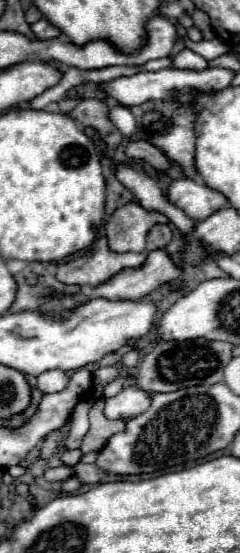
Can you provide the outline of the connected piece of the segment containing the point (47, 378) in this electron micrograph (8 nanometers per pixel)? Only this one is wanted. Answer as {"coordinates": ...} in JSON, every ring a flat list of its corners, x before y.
{"coordinates":[[47,370,39,376,39,388,41,392,63,392,69,384,69,374,63,370]]}

